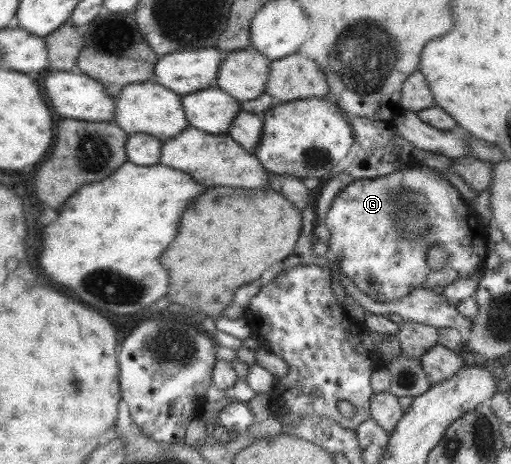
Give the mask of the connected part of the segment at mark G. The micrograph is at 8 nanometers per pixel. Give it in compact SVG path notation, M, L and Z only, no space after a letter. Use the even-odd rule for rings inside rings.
M412 165L381 177L352 181L334 197L321 225L330 233L327 247L338 260L337 266L362 294L376 302L396 300L418 287L441 293L447 284L485 270L488 237L480 219L448 181L423 165ZM433 244L441 246L448 254L449 259L442 270L430 270L426 264L427 248Z

